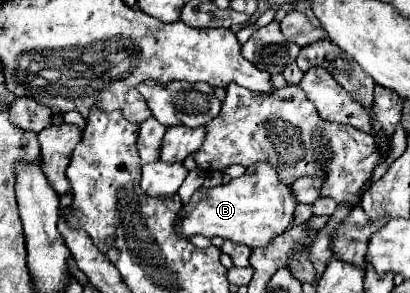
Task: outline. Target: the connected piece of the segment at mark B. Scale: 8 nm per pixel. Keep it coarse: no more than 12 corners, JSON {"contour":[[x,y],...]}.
{"contour":[[271,163],[197,189],[175,231],[267,247],[297,199]]}

